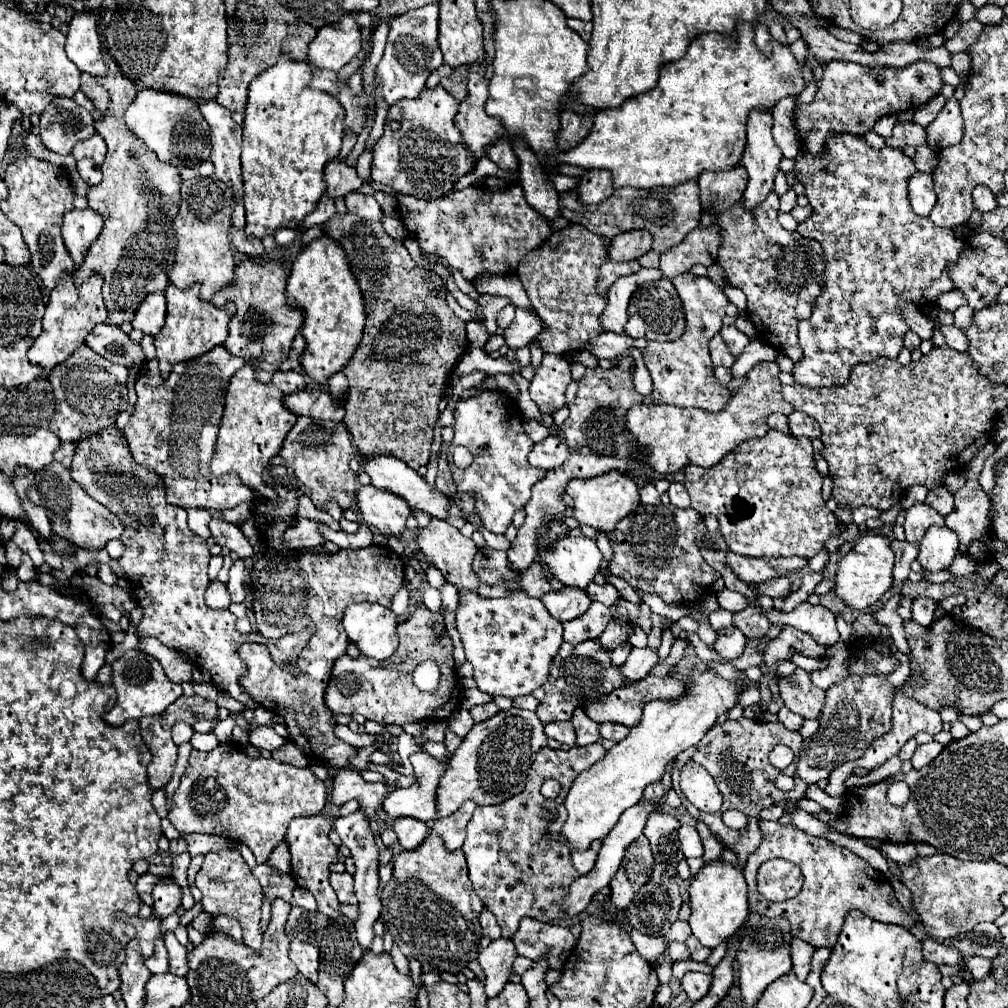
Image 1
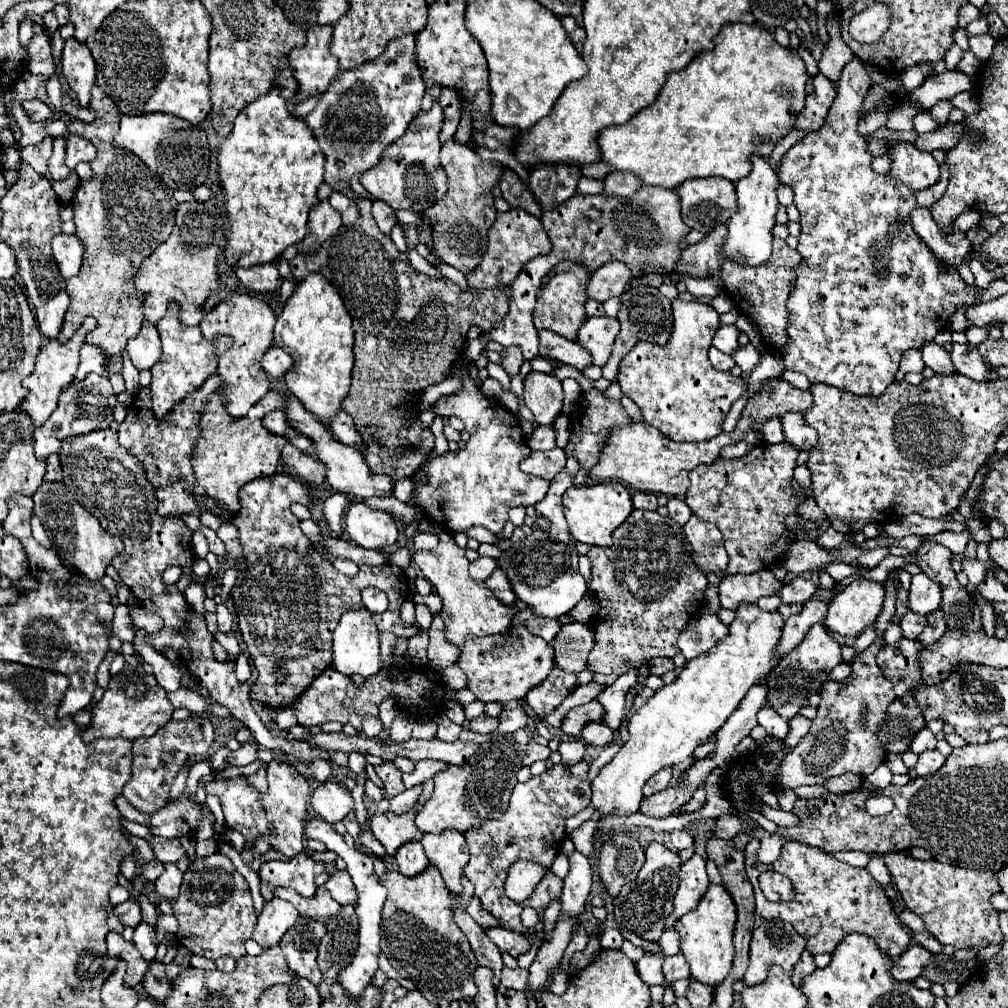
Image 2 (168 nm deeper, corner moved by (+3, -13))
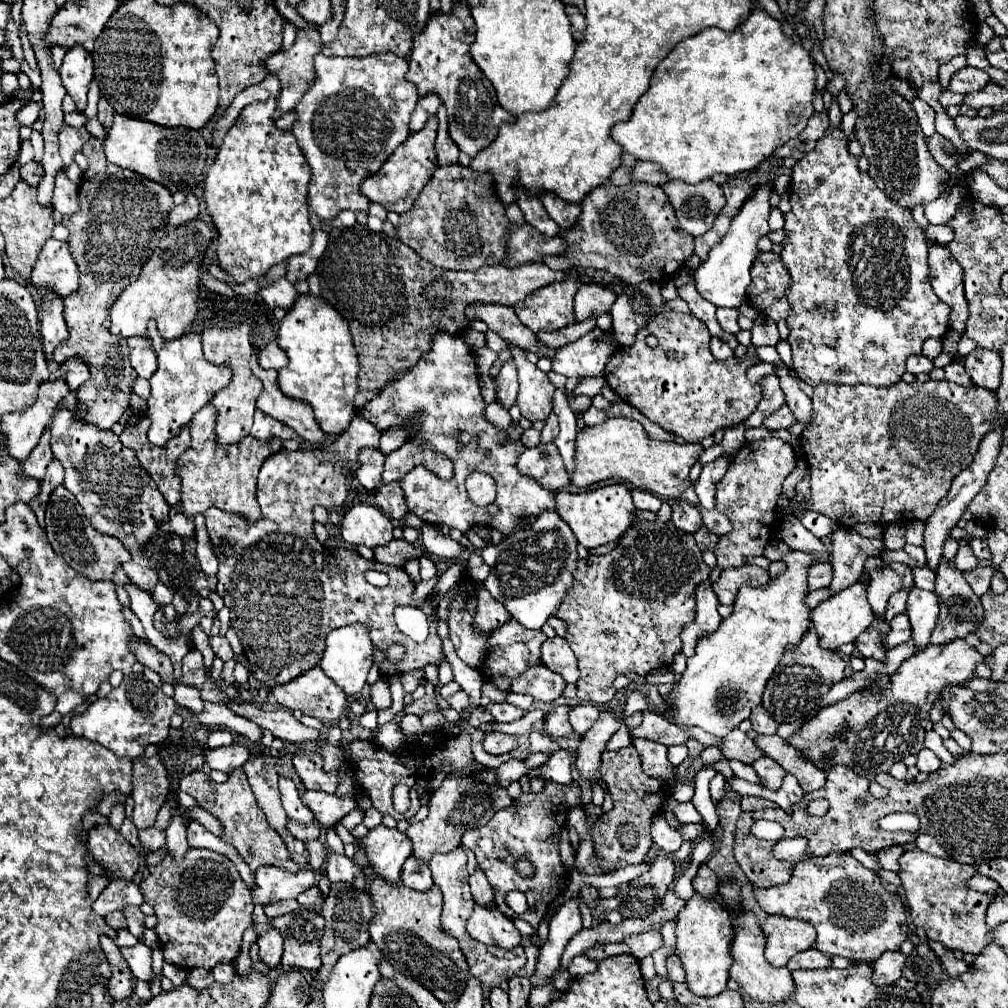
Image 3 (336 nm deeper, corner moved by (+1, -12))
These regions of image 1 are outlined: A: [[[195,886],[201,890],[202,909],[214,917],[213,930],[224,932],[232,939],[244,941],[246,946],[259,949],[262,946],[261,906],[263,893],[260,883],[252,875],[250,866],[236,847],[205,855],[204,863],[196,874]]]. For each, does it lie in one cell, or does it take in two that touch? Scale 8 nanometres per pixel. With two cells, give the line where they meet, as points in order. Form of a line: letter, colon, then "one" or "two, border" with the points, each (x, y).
A: two, border (215, 917), (218, 914), (233, 917), (241, 926), (243, 940)

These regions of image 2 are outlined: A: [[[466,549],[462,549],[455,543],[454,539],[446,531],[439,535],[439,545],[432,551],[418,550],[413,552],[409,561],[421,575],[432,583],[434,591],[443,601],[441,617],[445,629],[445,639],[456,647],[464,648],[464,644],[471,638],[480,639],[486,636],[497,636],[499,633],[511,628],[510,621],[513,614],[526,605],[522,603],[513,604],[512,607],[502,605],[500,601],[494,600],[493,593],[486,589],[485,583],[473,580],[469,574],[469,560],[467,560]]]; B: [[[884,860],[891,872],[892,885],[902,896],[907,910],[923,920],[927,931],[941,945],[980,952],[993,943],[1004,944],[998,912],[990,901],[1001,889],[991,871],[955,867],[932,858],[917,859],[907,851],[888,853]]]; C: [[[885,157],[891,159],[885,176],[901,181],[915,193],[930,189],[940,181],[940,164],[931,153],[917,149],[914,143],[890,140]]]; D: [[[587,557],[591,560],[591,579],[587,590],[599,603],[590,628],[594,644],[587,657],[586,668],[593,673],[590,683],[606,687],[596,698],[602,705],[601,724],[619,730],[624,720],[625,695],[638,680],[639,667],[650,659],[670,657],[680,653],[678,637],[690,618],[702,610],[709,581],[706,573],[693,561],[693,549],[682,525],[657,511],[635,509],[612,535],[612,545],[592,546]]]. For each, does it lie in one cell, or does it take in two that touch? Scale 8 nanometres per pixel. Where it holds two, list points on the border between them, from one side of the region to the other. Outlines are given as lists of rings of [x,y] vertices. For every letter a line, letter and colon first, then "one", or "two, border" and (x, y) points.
A: one
B: one
C: one
D: two, border (638, 669), (630, 669), (621, 674), (606, 688)

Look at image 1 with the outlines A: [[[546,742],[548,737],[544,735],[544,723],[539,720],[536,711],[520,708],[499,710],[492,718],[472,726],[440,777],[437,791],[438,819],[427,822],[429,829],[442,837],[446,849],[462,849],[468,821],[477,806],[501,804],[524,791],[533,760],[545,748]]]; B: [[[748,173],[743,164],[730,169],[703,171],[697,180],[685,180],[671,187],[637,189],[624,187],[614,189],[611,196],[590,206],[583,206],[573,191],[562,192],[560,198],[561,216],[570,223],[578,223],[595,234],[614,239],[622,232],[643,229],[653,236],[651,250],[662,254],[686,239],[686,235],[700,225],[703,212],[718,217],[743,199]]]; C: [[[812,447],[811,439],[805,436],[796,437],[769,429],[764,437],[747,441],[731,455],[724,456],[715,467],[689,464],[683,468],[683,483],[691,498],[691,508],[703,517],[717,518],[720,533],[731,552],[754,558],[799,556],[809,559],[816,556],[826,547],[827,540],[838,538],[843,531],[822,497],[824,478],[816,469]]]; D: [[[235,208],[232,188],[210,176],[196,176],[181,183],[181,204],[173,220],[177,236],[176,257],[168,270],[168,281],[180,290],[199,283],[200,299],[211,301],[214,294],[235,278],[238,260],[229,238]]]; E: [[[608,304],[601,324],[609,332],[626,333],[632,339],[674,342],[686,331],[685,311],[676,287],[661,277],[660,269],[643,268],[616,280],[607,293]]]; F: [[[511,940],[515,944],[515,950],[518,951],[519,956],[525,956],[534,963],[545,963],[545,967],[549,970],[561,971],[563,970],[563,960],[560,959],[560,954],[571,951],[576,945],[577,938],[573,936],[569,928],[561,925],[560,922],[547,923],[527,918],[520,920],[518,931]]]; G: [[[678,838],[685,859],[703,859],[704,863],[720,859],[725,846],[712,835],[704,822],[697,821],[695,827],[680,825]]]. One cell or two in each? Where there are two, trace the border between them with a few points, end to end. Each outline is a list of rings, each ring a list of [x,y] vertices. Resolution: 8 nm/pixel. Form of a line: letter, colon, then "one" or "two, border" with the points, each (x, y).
A: two, border (477, 805), (471, 799), (467, 799), (448, 815), (438, 817)
B: two, border (697, 180), (699, 200), (703, 211)
C: one
D: one
E: two, border (661, 278), (646, 280), (631, 294), (627, 306), (628, 317), (623, 329), (624, 332)
F: one
G: two, border (695, 826), (703, 844), (703, 858)

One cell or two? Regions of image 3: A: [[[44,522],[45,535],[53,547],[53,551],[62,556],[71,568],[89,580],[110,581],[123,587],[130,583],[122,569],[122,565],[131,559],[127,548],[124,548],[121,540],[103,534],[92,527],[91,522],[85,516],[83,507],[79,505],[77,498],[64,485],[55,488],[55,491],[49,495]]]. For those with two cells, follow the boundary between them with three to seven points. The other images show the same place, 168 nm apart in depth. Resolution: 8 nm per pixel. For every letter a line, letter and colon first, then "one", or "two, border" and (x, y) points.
A: one

